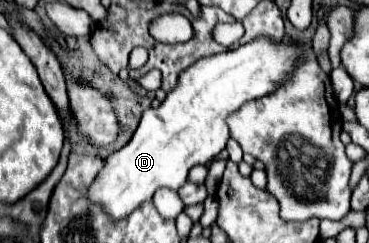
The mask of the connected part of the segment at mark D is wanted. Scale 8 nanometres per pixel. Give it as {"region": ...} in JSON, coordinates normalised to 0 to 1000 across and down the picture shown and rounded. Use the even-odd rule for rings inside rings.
{"region":[[[696,156],[680,165],[637,206],[615,206],[583,230],[539,239],[539,255],[518,263],[496,305],[485,305],[485,337],[474,346],[474,370],[453,387],[453,403],[436,420],[431,444],[393,453],[382,477],[382,502],[355,568],[350,593],[339,593],[328,617],[306,626],[285,658],[285,691],[263,716],[257,749],[247,757],[236,807],[241,823],[279,848],[279,864],[306,897],[328,905],[344,881],[355,881],[366,856],[377,856],[382,831],[409,823],[425,774],[463,774],[485,782],[507,749],[507,716],[534,675],[572,667],[615,593],[621,576],[621,527],[615,527],[615,477],[659,436],[664,420],[686,403],[707,403],[751,370],[827,247],[827,173],[805,165],[762,165],[745,173],[740,156]]]}

